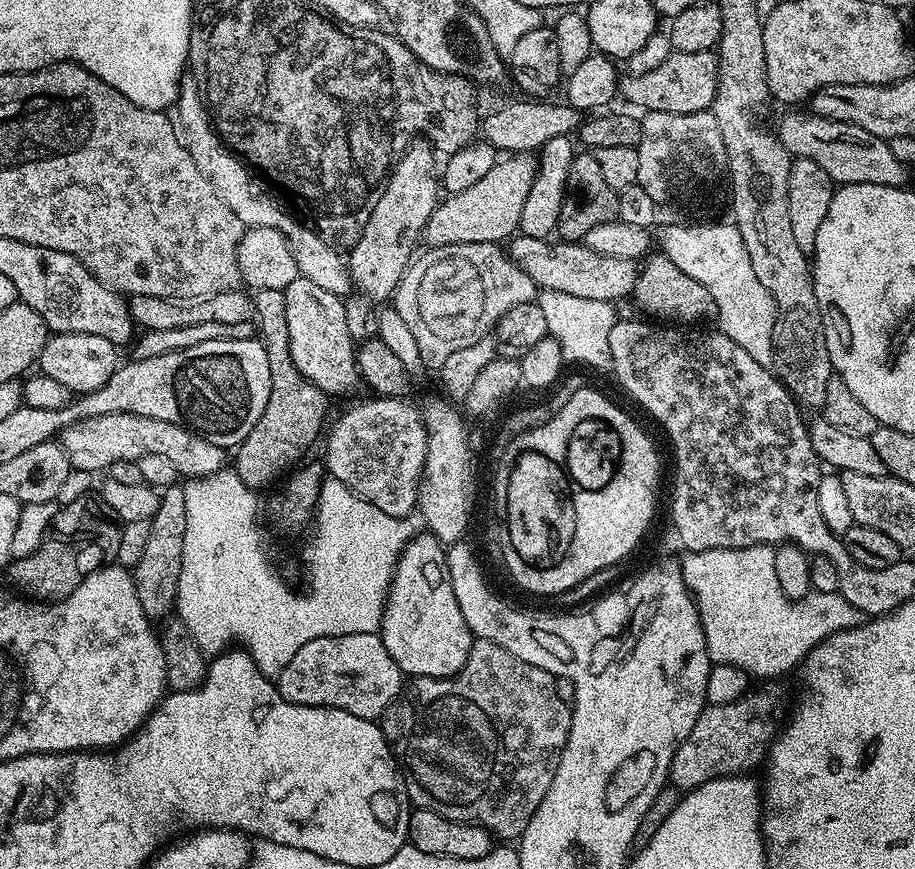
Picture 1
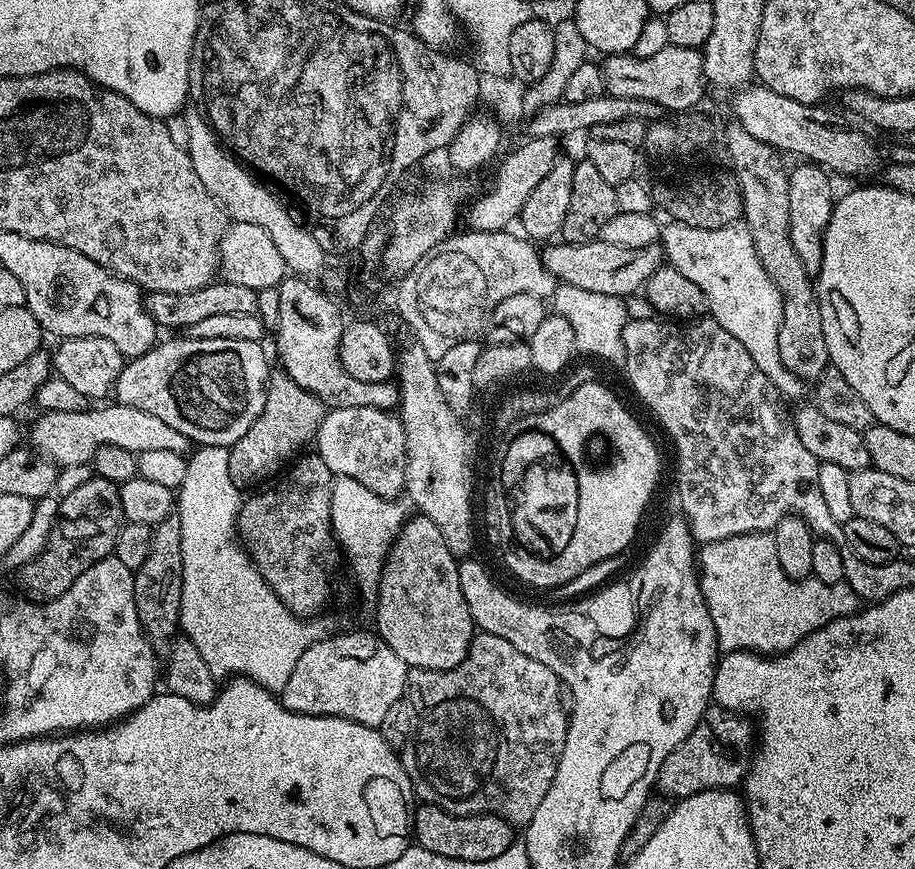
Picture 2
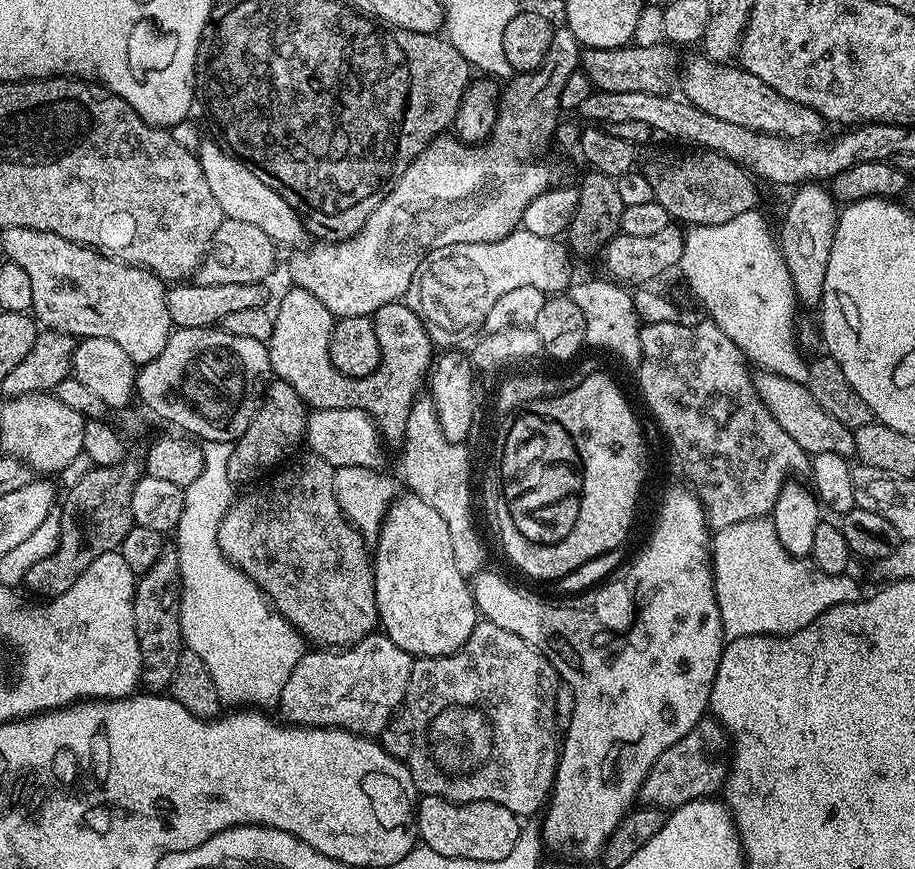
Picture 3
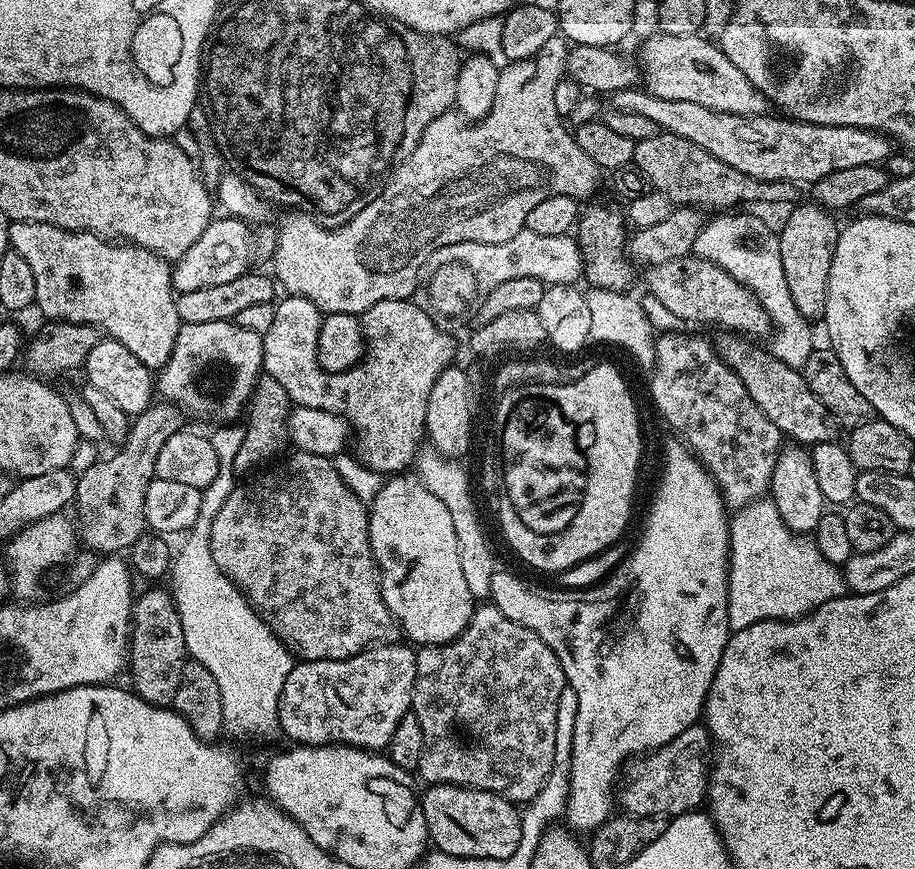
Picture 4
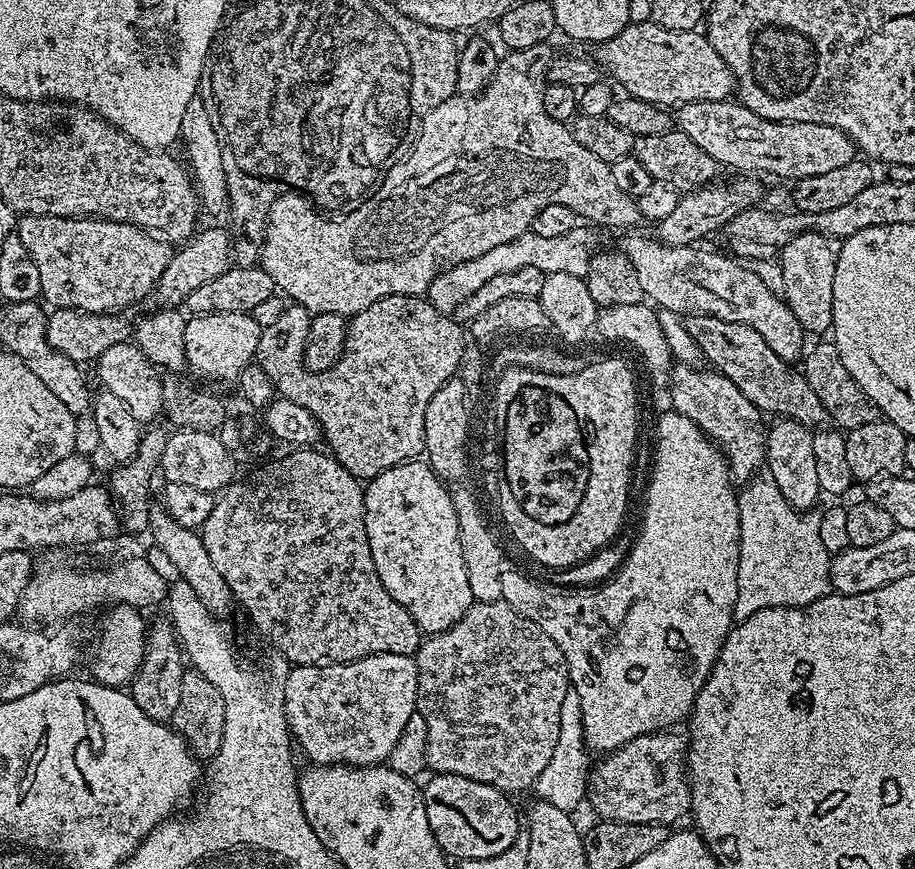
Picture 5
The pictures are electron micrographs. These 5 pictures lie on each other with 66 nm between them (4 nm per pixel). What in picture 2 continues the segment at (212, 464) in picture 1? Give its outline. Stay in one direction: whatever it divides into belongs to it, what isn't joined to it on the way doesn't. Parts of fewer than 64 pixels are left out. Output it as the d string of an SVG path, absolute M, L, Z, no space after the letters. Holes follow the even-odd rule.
M108 403L82 412L45 412L37 415L37 420L32 424L31 447L60 468L91 464L96 451L107 444L133 454L146 450L189 451L189 440L178 434L174 426L162 422L162 418L146 414L146 410L138 410L129 404Z

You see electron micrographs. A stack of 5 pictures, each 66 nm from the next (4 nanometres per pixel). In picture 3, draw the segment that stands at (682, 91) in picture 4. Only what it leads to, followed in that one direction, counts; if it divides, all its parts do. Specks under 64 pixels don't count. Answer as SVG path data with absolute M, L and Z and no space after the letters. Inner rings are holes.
M703 54L685 59L678 76L678 88L684 91L681 92L683 99L698 106L698 110L706 110L706 114L714 114L714 118L722 118L722 122L746 126L746 130L785 136L787 140L815 140L825 135L826 121L810 110L810 106L782 98L782 94L778 94L774 86L766 86L762 78L745 72L743 67L732 66L728 62L709 60Z

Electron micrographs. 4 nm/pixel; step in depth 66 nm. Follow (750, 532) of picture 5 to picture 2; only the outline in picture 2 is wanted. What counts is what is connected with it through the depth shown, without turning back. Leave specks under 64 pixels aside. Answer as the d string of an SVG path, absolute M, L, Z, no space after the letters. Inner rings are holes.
M772 532L738 534L718 542L699 545L698 575L702 598L714 622L717 647L724 652L749 651L761 655L779 655L792 649L802 638L820 629L831 620L859 612L862 601L846 583L827 584L814 578L791 580L778 566L778 549L774 546Z

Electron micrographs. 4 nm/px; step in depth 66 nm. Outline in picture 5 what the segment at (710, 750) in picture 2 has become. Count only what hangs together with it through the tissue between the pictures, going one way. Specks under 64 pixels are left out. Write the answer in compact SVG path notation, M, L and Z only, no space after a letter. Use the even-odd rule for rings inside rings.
M661 730L658 732L649 732L646 736L639 736L634 738L630 742L620 745L620 747L615 748L613 752L607 753L603 758L591 765L588 774L588 794L586 797L587 803L590 805L592 803L592 808L597 812L599 819L601 821L613 820L616 823L648 823L648 824L664 824L664 825L675 825L675 820L680 820L689 815L690 809L692 807L692 789L688 786L688 774L686 771L686 757L688 754L688 742L683 735L680 736L676 733L676 730Z

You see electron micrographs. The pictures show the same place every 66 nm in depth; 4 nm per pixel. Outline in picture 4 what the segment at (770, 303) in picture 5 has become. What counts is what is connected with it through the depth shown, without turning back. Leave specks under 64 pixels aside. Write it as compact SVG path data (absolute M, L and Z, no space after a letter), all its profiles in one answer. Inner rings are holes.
M689 254L647 269L648 288L656 295L656 300L672 316L680 320L697 320L700 324L721 324L721 329L737 334L749 334L754 338L767 337L774 325L762 302L744 284L726 274L701 256Z

